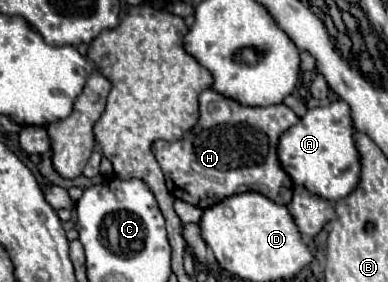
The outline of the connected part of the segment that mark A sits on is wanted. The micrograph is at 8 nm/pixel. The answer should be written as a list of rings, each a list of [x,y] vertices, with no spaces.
[[[336,100],[330,106],[310,108],[296,126],[280,136],[278,158],[294,184],[302,184],[330,202],[346,198],[360,182],[360,154],[354,142],[350,106],[344,100]]]

